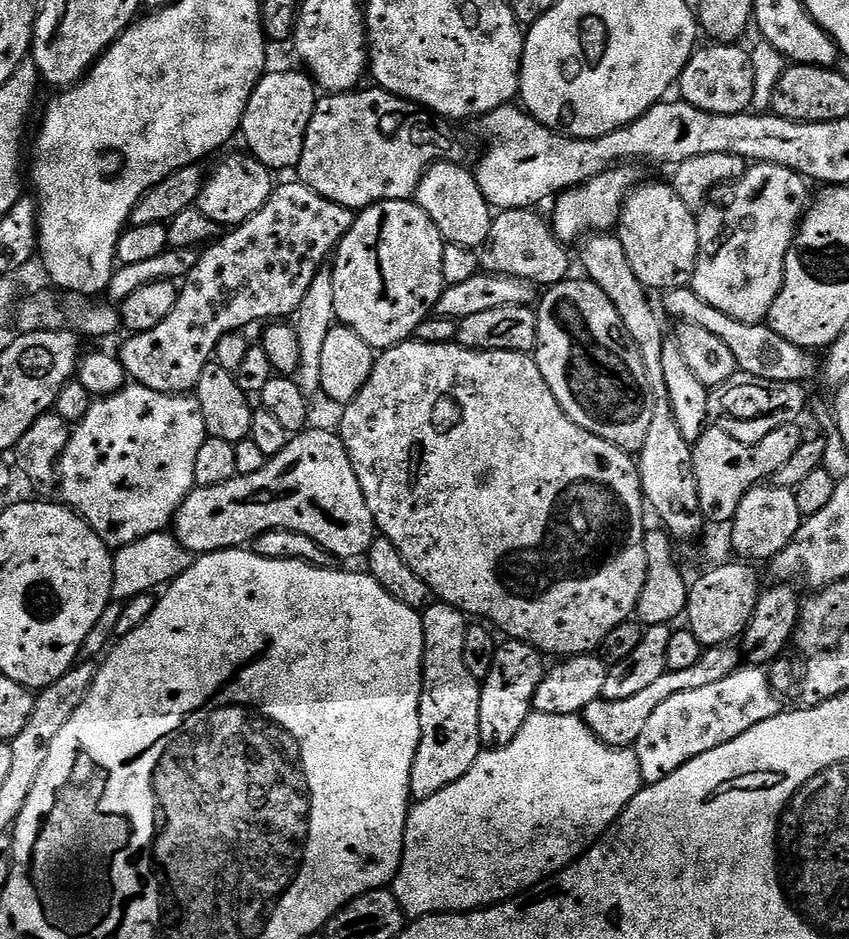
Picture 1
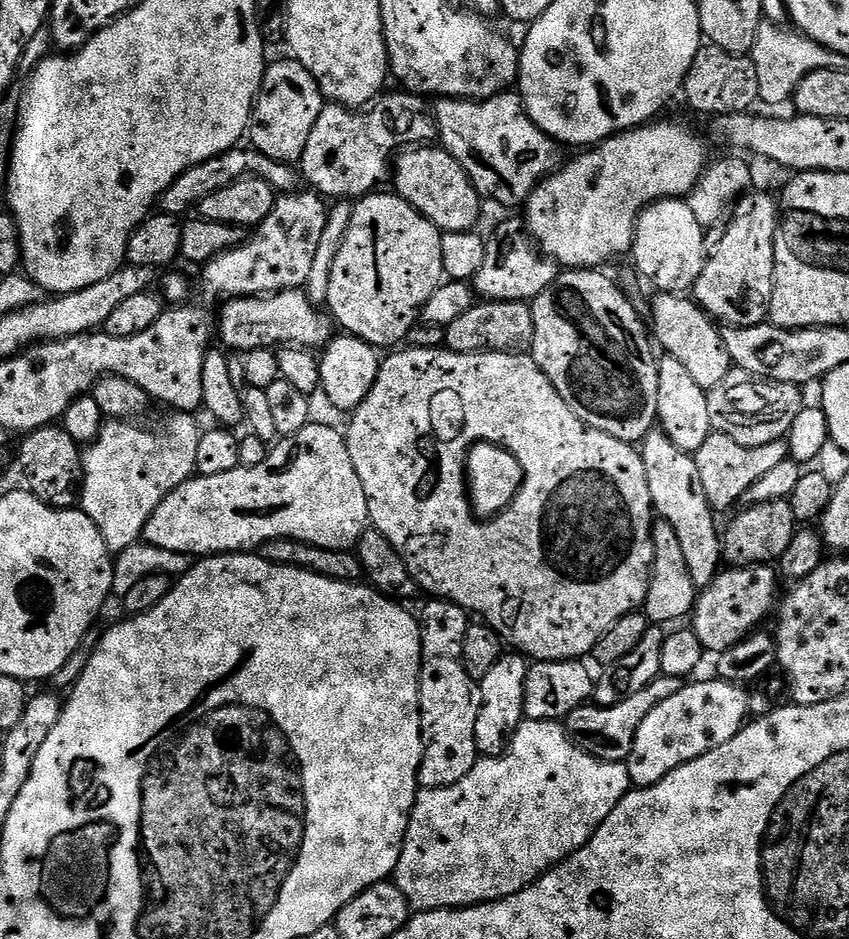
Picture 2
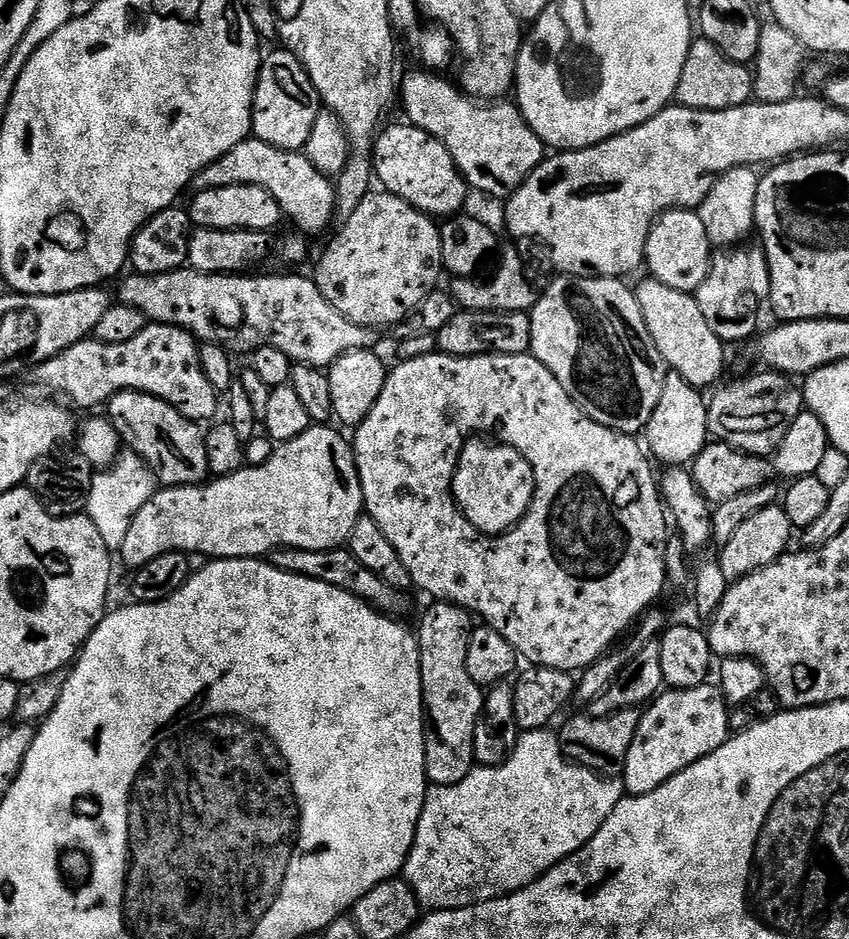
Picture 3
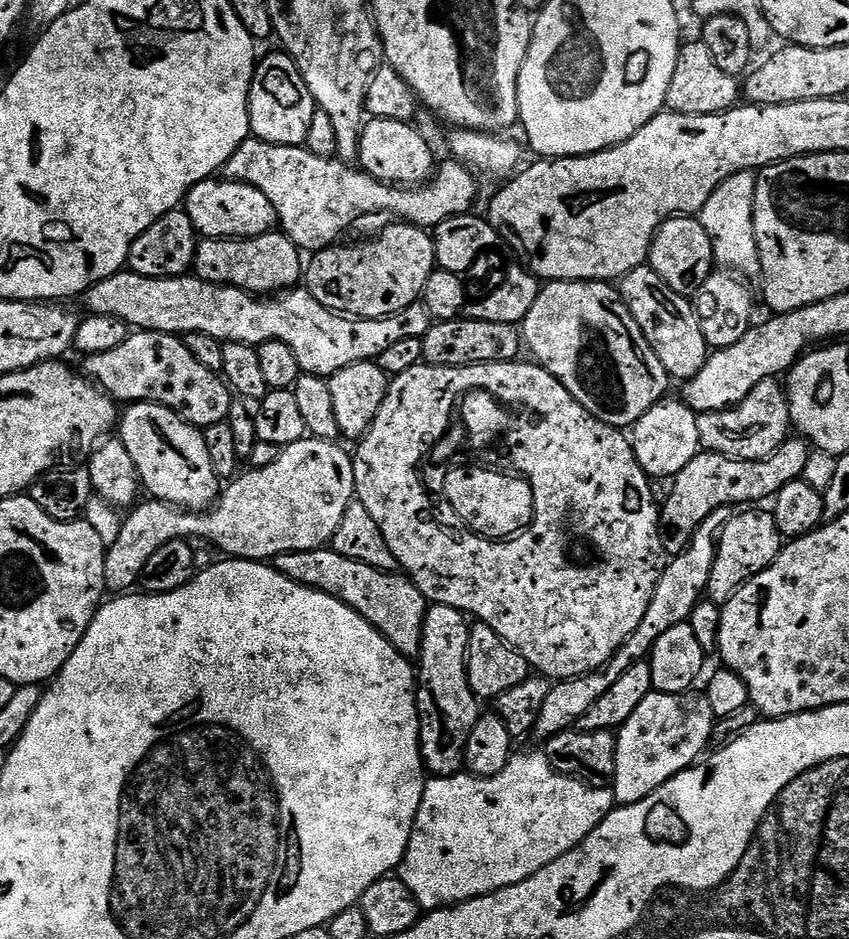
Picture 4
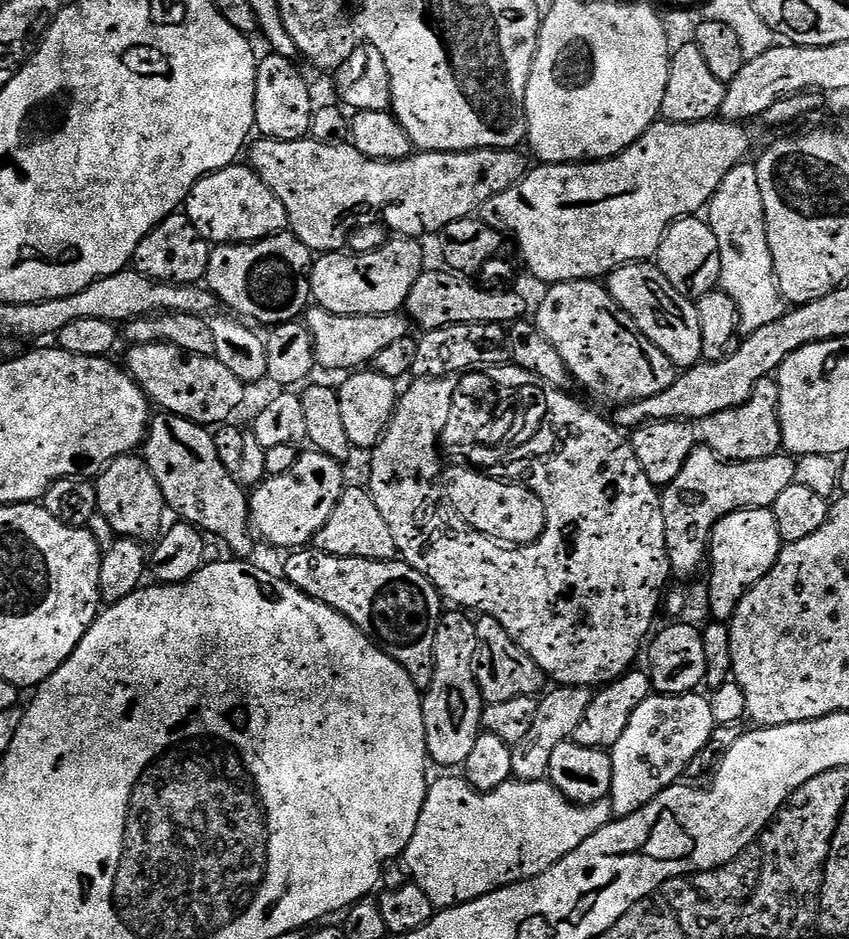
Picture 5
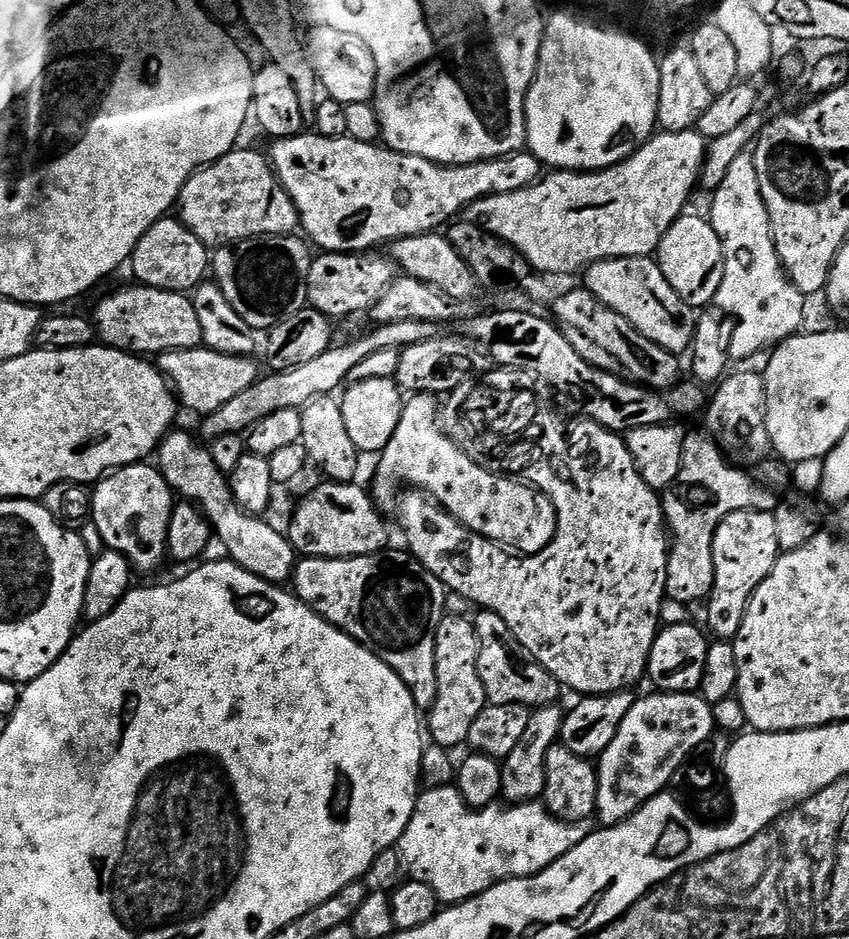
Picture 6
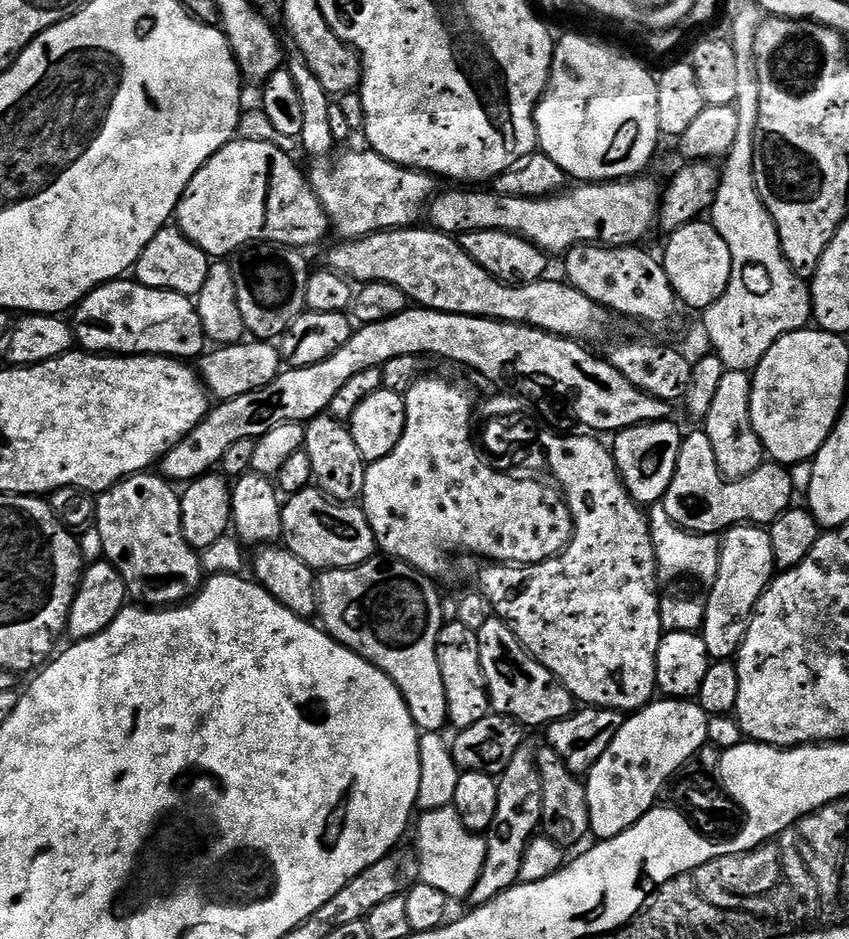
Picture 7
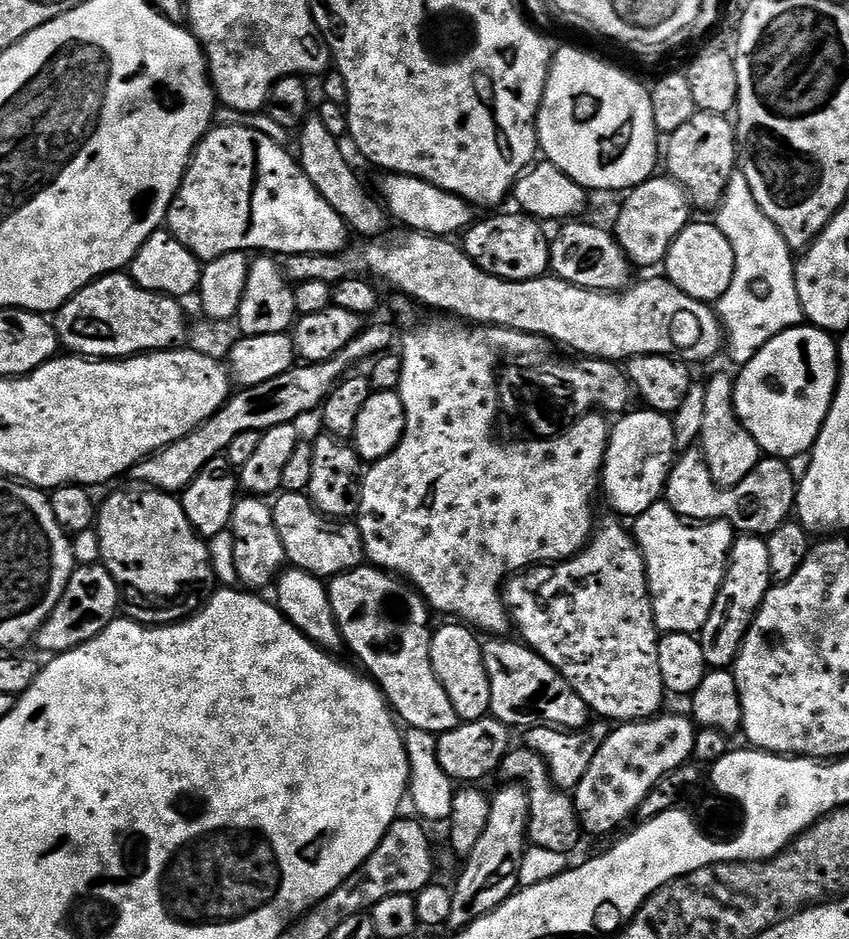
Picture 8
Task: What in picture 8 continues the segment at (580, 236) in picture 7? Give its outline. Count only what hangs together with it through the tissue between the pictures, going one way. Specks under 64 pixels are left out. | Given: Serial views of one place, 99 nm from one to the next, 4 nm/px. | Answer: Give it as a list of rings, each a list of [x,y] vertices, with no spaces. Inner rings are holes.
[[[389,172],[381,175],[379,199],[382,201],[389,217],[396,220],[405,229],[424,232],[428,236],[455,237],[472,227],[474,223],[474,205],[462,199],[458,194],[450,194],[438,186],[413,176],[404,176],[401,172]]]

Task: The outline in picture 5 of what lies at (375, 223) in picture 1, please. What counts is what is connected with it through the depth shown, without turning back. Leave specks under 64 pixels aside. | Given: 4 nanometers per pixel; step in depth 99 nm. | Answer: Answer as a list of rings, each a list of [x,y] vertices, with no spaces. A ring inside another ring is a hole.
[[[392,238],[389,244],[361,256],[348,256],[344,252],[321,255],[312,266],[312,300],[330,310],[330,314],[343,316],[400,312],[414,282],[418,282],[420,273],[426,268],[420,244],[416,238]]]

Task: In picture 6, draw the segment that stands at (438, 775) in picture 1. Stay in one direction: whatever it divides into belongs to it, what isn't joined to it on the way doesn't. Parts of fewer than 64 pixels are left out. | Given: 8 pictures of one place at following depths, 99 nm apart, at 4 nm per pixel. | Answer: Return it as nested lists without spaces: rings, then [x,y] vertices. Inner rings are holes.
[[[444,615],[438,626],[434,646],[438,694],[434,706],[426,716],[426,732],[433,745],[447,750],[463,745],[470,734],[470,726],[474,726],[474,718],[482,714],[486,701],[482,678],[478,674],[479,653],[480,643],[475,623],[464,616]]]

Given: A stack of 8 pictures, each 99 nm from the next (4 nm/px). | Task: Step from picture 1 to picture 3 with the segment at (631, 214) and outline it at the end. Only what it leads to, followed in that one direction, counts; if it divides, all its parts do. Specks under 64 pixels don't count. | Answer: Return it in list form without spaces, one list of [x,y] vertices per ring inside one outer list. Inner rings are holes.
[[[669,210],[653,223],[652,229],[648,232],[648,241],[644,251],[646,268],[649,268],[651,279],[662,282],[674,290],[682,290],[689,294],[695,293],[696,289],[702,286],[702,282],[708,273],[710,263],[710,245],[706,226],[702,226],[702,218],[696,210]]]

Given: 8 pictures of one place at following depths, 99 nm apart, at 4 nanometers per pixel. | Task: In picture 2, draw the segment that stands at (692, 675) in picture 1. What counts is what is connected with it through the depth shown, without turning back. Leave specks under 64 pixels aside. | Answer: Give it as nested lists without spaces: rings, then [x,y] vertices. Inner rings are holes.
[[[661,674],[654,682],[650,682],[650,686],[638,690],[638,694],[630,694],[630,698],[614,706],[589,702],[565,716],[562,723],[568,731],[568,737],[594,758],[606,762],[624,762],[627,761],[630,750],[634,746],[634,734],[638,734],[638,726],[642,726],[646,714],[650,714],[654,706],[666,702],[666,698],[678,694],[678,690],[682,690],[684,686],[685,681],[681,677]]]

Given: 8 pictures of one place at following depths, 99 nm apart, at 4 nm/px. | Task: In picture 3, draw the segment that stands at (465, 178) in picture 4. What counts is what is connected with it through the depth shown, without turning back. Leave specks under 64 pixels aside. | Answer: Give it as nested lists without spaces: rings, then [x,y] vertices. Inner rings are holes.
[[[249,138],[243,140],[234,150],[222,154],[210,166],[206,166],[192,179],[190,188],[193,193],[218,190],[235,184],[253,184],[278,202],[281,213],[288,216],[304,232],[324,232],[328,223],[334,220],[336,211],[336,190],[333,181],[323,176],[307,156],[300,152],[287,152],[270,146],[266,142]]]

